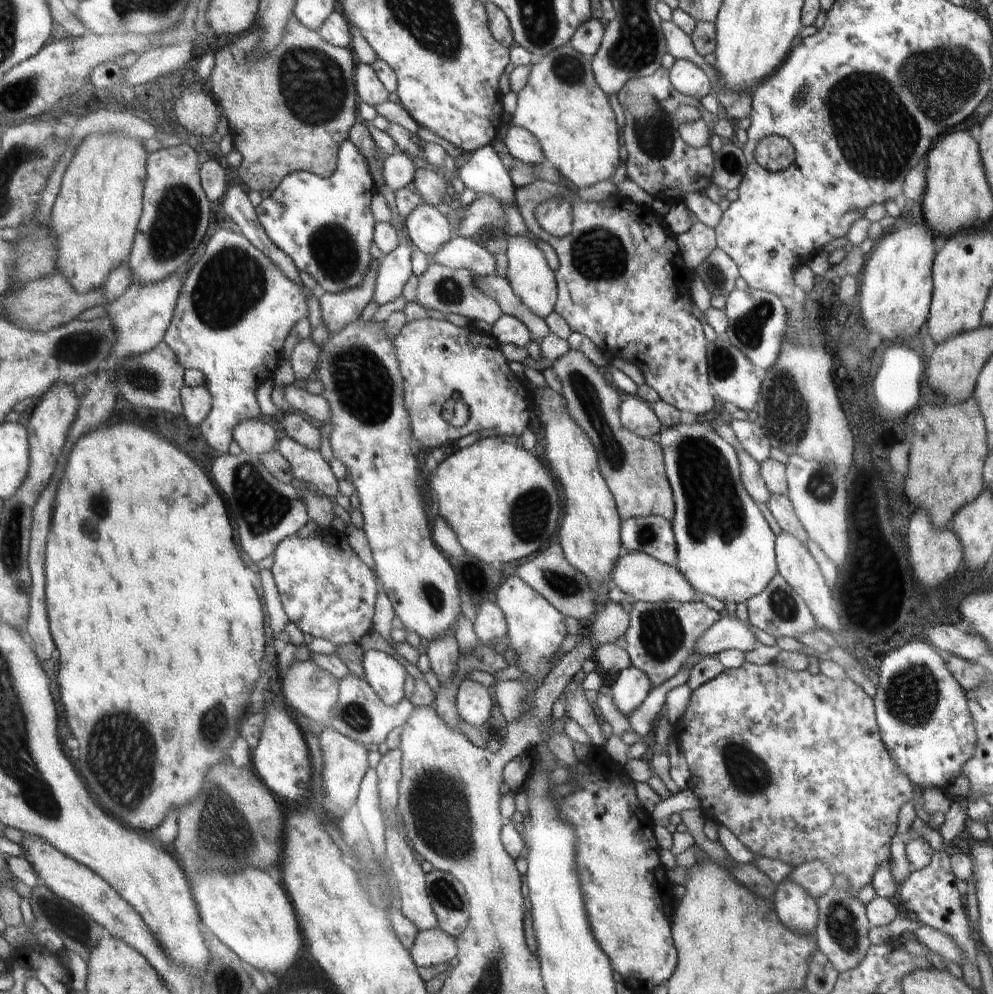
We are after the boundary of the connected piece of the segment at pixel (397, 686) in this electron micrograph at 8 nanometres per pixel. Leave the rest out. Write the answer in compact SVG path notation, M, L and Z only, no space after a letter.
M366 650L362 668L364 680L379 693L380 700L388 706L396 706L404 698L404 680L408 676L404 665L391 654L380 650Z

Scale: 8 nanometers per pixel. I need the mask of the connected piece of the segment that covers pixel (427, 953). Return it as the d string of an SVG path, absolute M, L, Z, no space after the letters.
M435 928L418 931L417 940L414 940L411 951L416 964L422 967L449 965L450 960L456 958L458 954L458 946L455 937L442 929Z

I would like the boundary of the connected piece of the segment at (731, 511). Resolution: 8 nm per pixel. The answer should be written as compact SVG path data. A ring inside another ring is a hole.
M697 421L665 428L660 432L658 444L663 446L667 476L675 495L675 535L679 543L676 568L701 596L706 594L722 602L746 603L768 587L779 570L776 570L778 557L774 556L774 534L743 484L738 453L711 426Z

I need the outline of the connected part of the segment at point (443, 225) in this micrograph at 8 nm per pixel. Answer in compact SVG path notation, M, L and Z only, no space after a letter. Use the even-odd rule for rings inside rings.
M426 202L410 212L405 224L411 242L427 255L439 252L452 237L450 221L436 206Z

